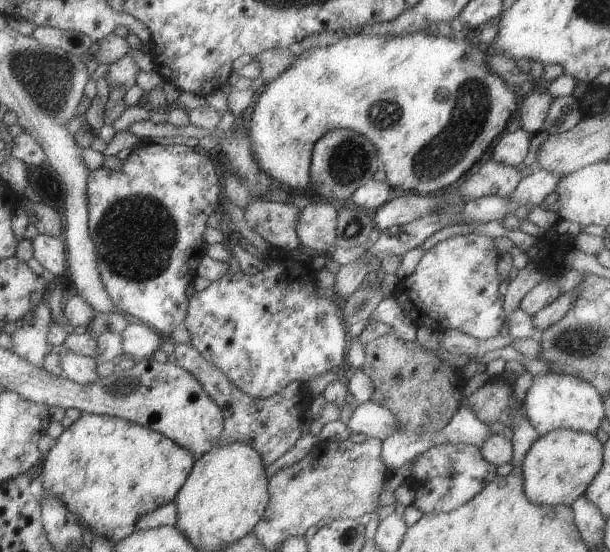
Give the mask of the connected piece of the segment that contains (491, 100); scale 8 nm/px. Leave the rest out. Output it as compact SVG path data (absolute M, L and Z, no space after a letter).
M416 32L410 36L394 36L394 34L384 34L384 36L368 36L368 34L350 34L340 38L336 44L330 44L326 48L310 48L299 53L294 64L282 72L276 80L267 83L266 90L262 93L254 111L251 121L247 125L250 132L250 142L252 142L252 154L260 166L262 172L266 172L270 178L274 178L278 186L289 186L292 190L306 188L310 186L310 170L312 150L317 140L320 140L326 132L330 130L352 130L362 136L366 136L380 157L380 162L387 176L387 183L398 193L418 193L421 195L434 195L454 184L462 174L466 174L486 152L486 148L492 144L496 136L504 128L508 127L516 115L516 94L513 88L509 87L499 76L496 76L486 62L486 54L478 48L478 44L468 42L466 37L458 34L454 38L446 38L442 35L432 36L428 32Z

